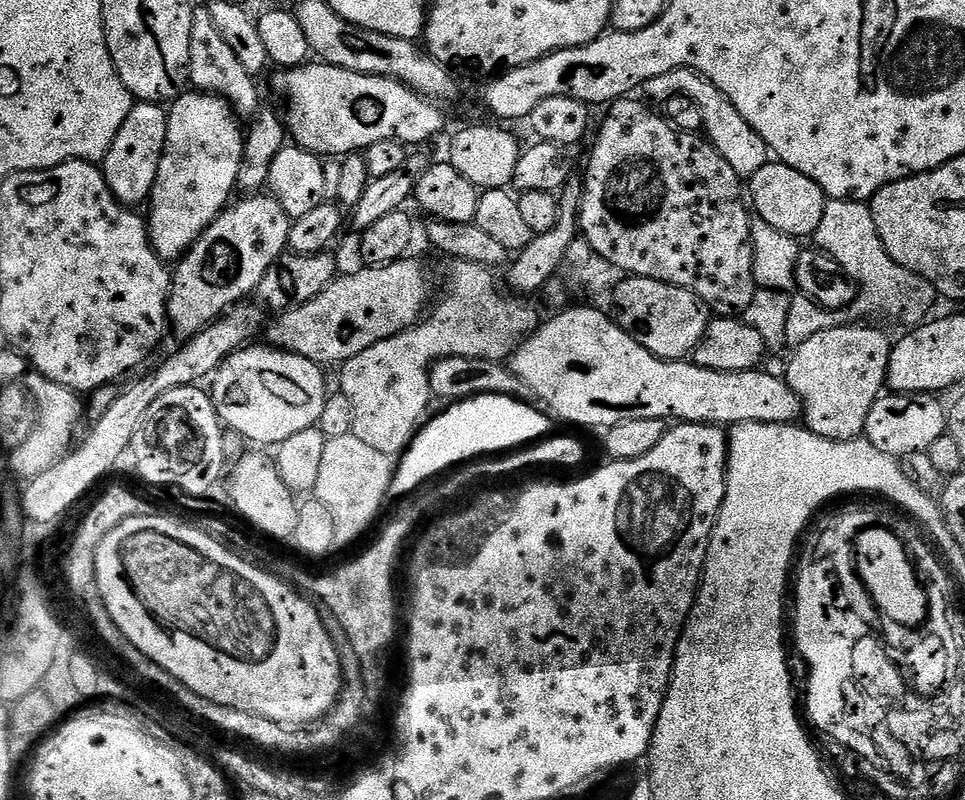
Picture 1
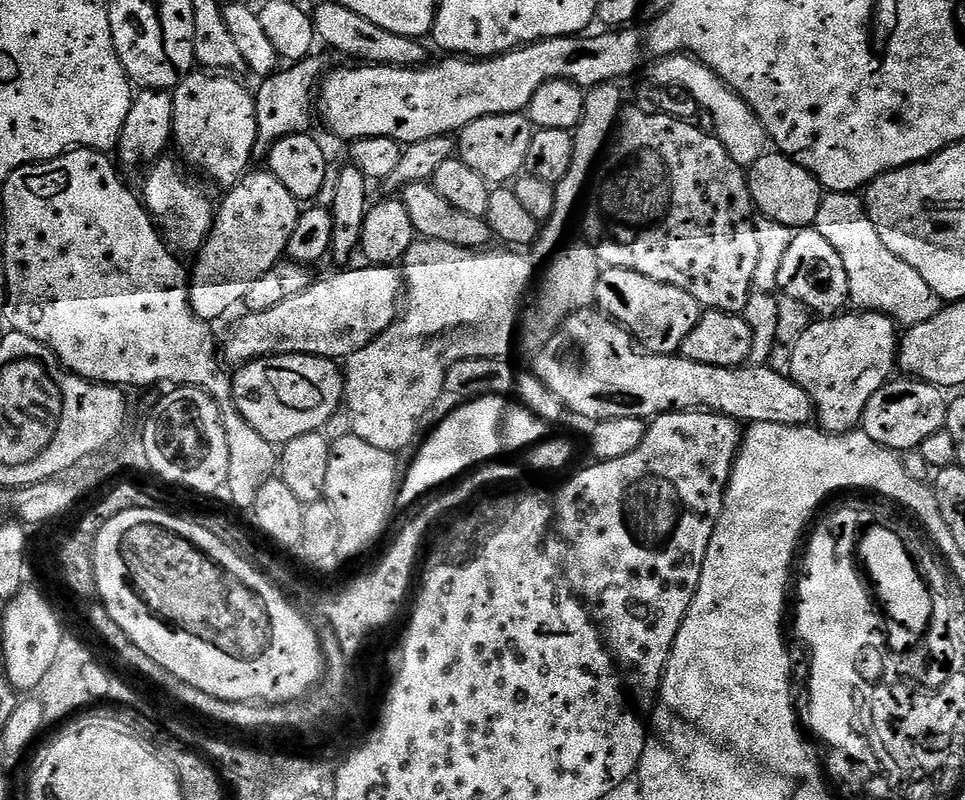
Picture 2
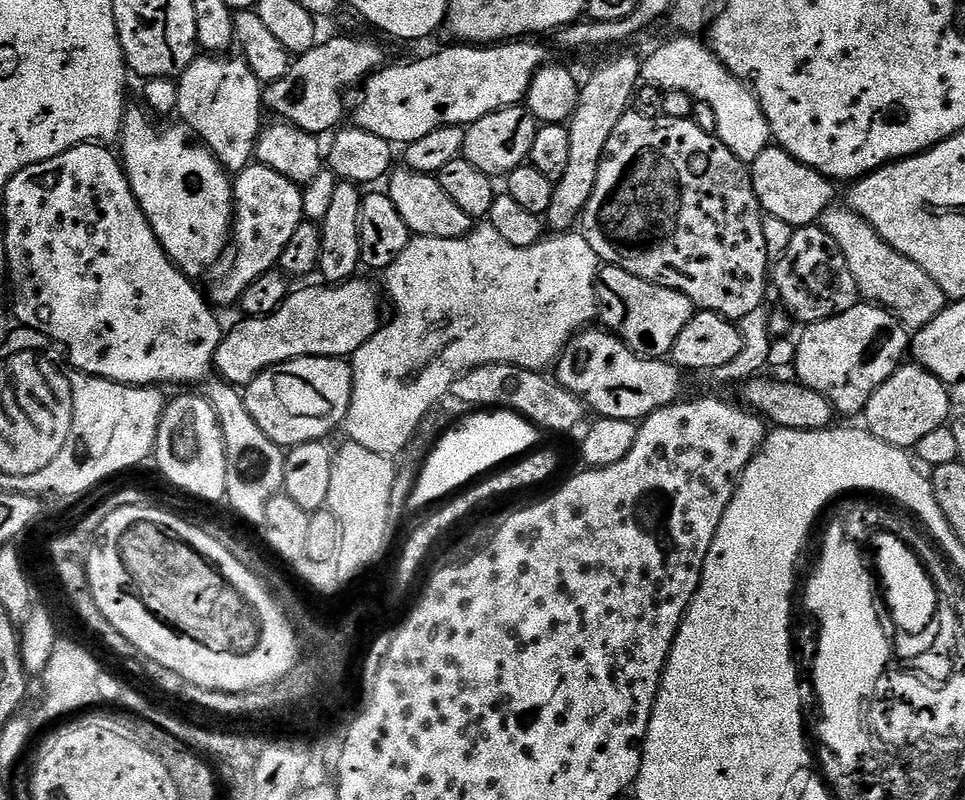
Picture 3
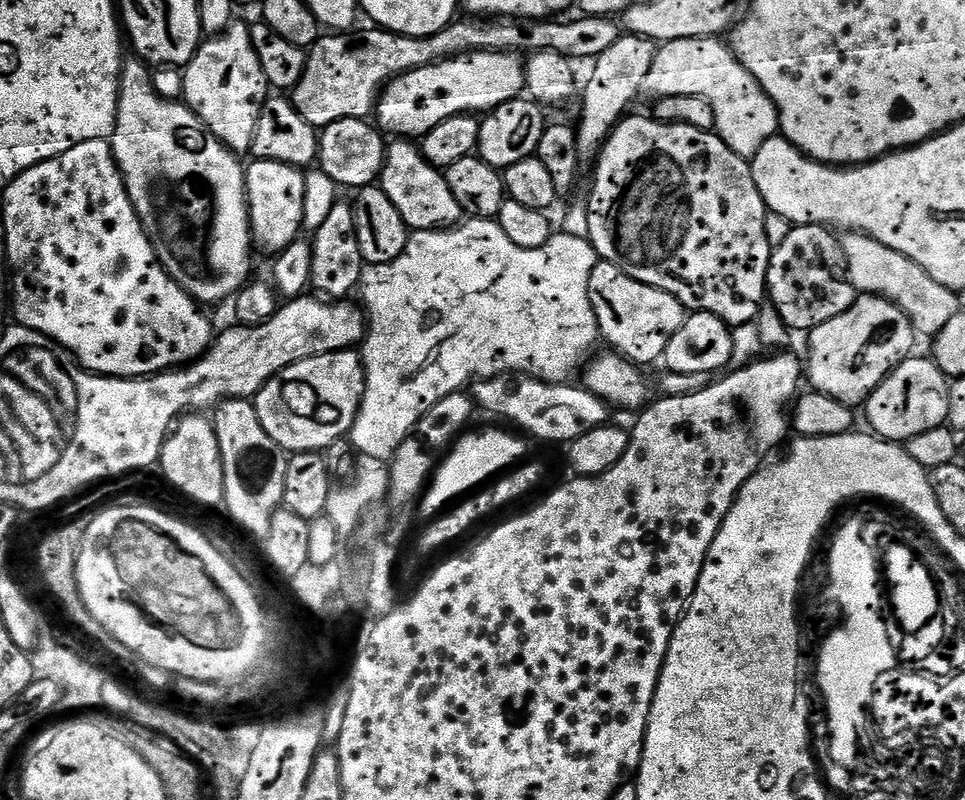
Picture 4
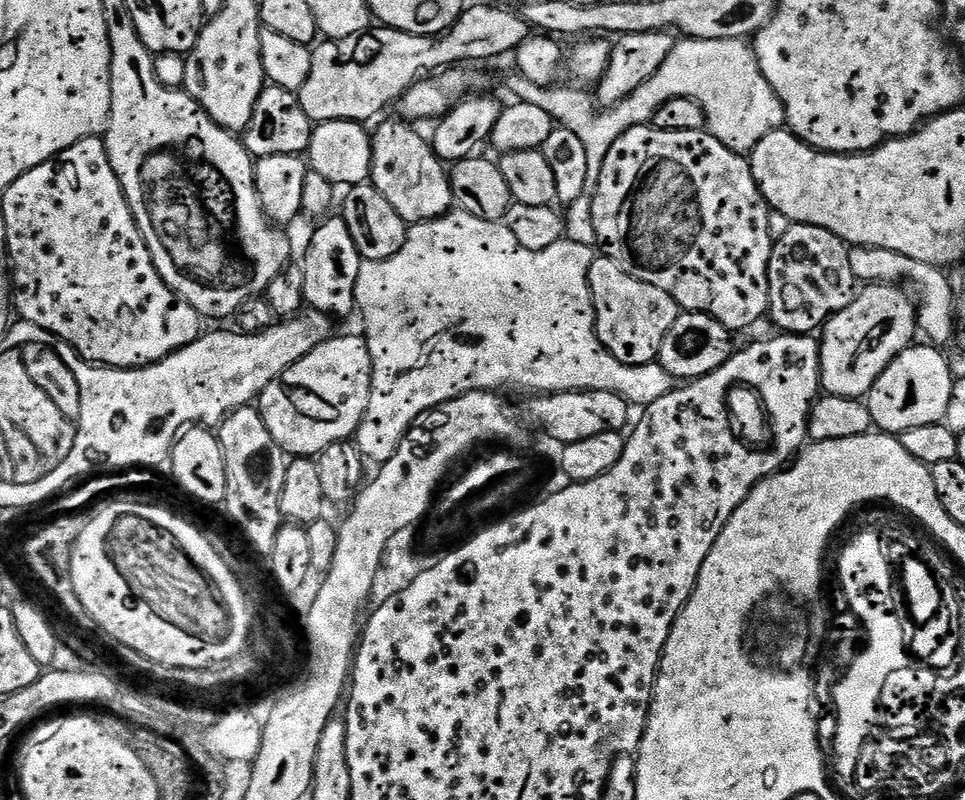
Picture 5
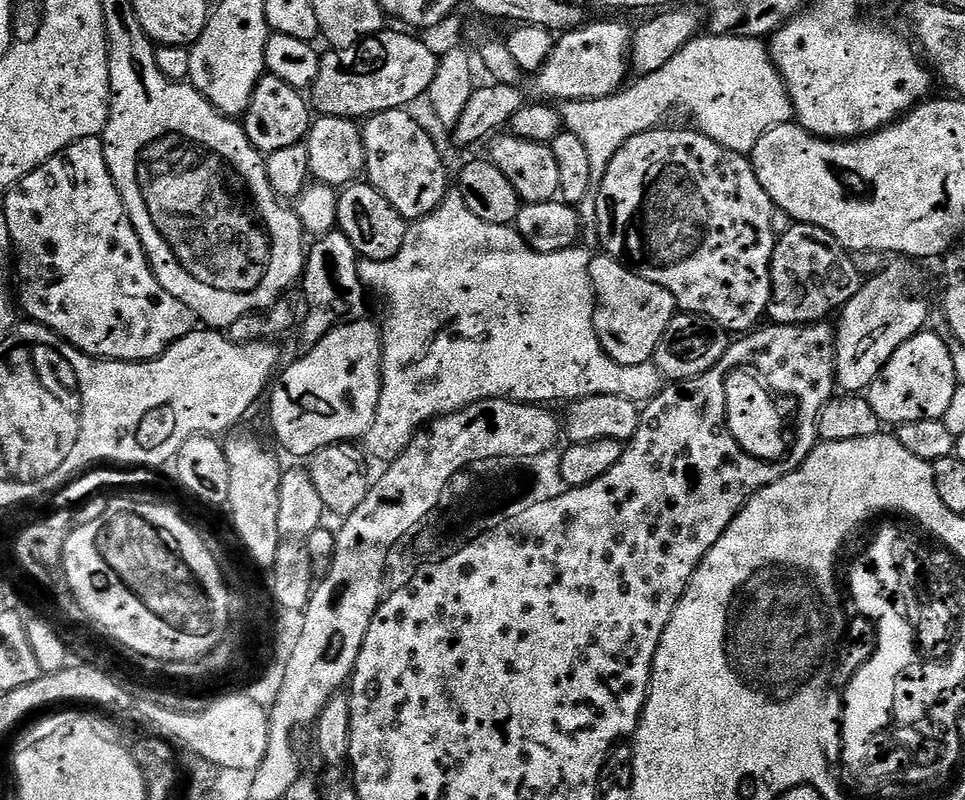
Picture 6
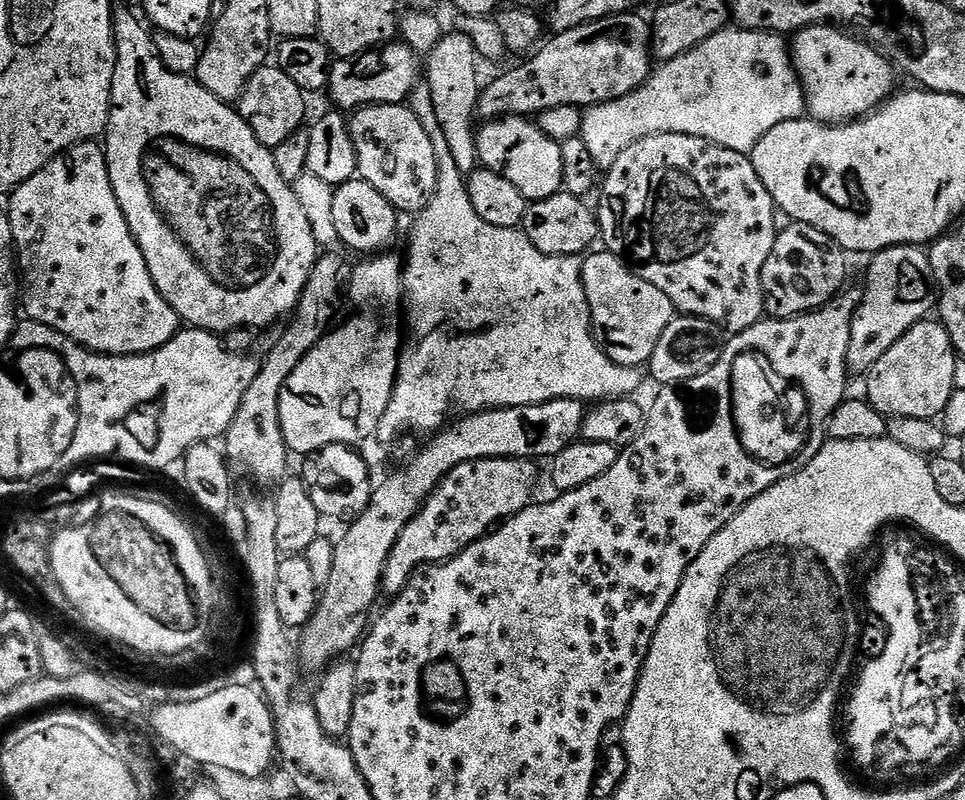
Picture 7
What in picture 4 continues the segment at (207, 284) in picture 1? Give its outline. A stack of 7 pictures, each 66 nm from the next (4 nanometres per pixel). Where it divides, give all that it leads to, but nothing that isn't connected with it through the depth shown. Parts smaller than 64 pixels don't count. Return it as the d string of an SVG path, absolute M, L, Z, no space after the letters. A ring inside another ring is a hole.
M253 159L244 169L244 185L248 195L248 214L252 221L252 238L257 249L277 254L291 246L301 235L300 227L304 224L304 199L308 196L308 184L304 181L305 173L299 168L270 162L269 160Z

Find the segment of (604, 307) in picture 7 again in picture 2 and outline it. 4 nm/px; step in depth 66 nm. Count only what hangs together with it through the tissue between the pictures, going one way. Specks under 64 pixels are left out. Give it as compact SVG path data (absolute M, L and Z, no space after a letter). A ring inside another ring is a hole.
M605 267L601 271L596 287L595 307L625 328L637 345L653 356L679 353L682 342L686 342L690 330L698 326L702 315L700 303L686 294L686 290L654 282L654 278L646 278L646 274L625 268Z

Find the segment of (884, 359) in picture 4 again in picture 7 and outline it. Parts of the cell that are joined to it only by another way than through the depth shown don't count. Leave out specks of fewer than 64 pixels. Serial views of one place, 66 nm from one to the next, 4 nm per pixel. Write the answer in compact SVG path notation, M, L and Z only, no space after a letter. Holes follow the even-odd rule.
M903 244L897 248L883 248L882 251L875 253L871 257L872 265L868 268L868 285L862 288L862 295L860 298L860 305L856 307L856 312L852 315L852 329L850 330L850 346L848 347L848 367L853 373L861 372L861 374L867 373L872 369L875 364L884 354L886 350L890 350L890 346L894 346L894 342L898 342L898 338L902 338L904 335L911 330L915 324L927 321L928 316L933 315L934 309L937 307L940 298L940 289L934 278L934 266L930 266L930 258L928 257L927 251L923 247L915 244Z

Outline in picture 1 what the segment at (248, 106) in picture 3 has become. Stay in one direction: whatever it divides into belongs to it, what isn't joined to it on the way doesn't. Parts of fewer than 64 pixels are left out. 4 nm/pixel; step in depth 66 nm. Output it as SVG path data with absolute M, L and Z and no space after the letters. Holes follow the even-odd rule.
M185 91L184 95L171 101L167 114L166 146L162 154L162 162L158 166L158 178L150 197L152 213L147 213L146 223L152 248L160 255L160 259L165 262L176 262L220 217L221 212L229 207L233 199L232 192L237 191L236 179L244 157L246 132L243 127L240 129L241 121L232 105L224 97L210 92Z

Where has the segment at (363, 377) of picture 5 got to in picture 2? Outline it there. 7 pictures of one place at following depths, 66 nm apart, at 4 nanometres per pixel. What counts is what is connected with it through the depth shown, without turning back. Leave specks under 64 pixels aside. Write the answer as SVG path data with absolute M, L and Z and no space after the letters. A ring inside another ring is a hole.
M270 356L263 360L252 360L251 363L237 367L235 369L236 377L233 375L230 380L230 400L235 404L236 408L242 414L242 418L246 422L250 422L250 426L254 426L254 430L258 430L258 434L262 434L262 438L266 438L274 446L283 446L288 444L294 438L298 438L302 434L310 434L311 432L321 431L325 426L324 423L335 414L341 411L342 401L344 400L344 377L341 369L338 367L337 361L323 360L320 356Z

